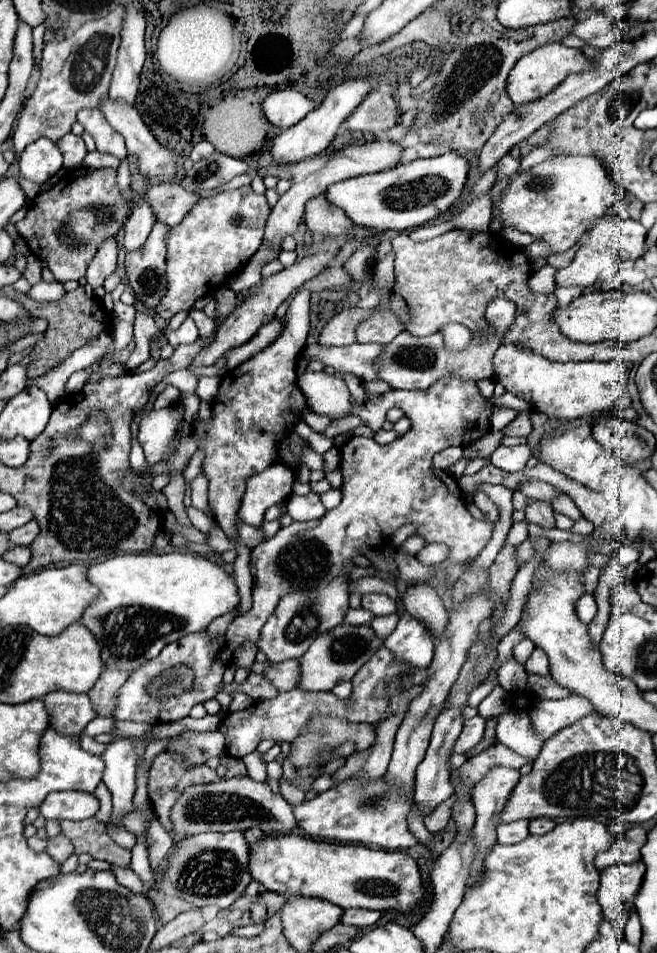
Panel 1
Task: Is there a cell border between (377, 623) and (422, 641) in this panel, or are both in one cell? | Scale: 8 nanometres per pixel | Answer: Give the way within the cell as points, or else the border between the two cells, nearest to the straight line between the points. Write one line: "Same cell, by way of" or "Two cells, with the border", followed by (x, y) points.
Two cells, with the border (383, 641), (396, 629), (399, 617)

